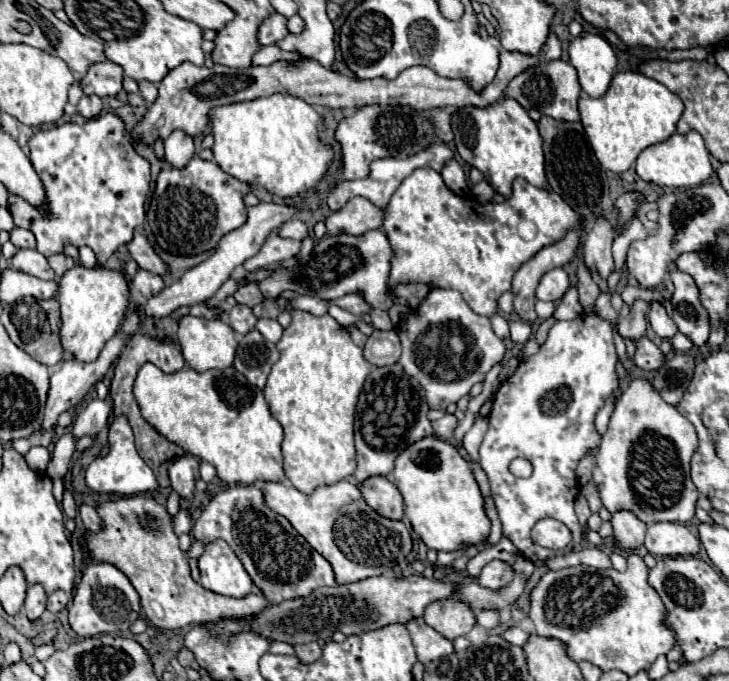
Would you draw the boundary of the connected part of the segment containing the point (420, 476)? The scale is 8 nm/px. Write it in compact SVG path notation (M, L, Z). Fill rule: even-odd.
M436 436L422 438L396 458L394 484L404 496L404 512L418 538L436 552L456 552L460 548L486 542L490 520L484 514L484 500L468 462L458 450Z

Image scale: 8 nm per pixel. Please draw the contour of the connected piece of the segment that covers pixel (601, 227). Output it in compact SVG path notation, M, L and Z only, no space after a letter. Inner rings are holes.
M598 216L584 236L584 262L588 268L598 268L602 278L608 278L614 270L612 242L616 236L616 228L604 216Z

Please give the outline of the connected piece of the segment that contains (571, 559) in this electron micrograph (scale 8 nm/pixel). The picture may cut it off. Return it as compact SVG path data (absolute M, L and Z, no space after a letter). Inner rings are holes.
M582 548L582 550L576 550L576 552L572 550L568 554L548 558L546 564L550 566L550 570L560 570L560 568L578 566L578 564L586 564L586 566L594 566L594 568L610 568L612 566L610 558L600 548Z

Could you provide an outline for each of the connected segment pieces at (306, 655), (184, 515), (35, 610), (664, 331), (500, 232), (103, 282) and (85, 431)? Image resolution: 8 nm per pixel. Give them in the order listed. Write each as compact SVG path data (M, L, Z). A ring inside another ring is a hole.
M318 642L296 644L294 650L296 650L296 658L298 658L302 664L312 664L312 662L316 662L316 660L322 656L322 648L318 646Z
M182 508L180 512L178 512L178 516L174 518L174 528L176 528L176 534L180 536L180 534L184 534L184 532L190 532L190 514L188 514L188 510L186 508Z
M34 584L34 586L28 588L24 612L26 612L28 620L38 622L44 610L46 610L46 594L44 594L44 588L40 584Z
M652 302L652 308L648 312L648 322L660 338L672 338L678 332L674 320L666 314L666 310L660 302Z
M414 170L396 190L390 204L384 210L384 226L392 248L392 270L390 270L390 286L400 282L424 282L428 286L452 288L462 294L466 304L482 316L492 316L498 308L498 298L510 290L512 276L516 270L528 262L538 250L560 242L568 230L578 224L578 214L556 194L540 190L526 180L518 178L514 182L512 196L502 204L480 204L472 198L460 198L448 190L442 176L434 170Z
M74 266L60 278L60 342L66 356L80 362L94 362L104 344L118 332L128 306L128 282L122 272L108 268Z
M92 400L74 420L74 426L72 426L72 434L76 438L82 438L82 436L96 436L110 420L110 414L112 414L112 404L110 400Z

